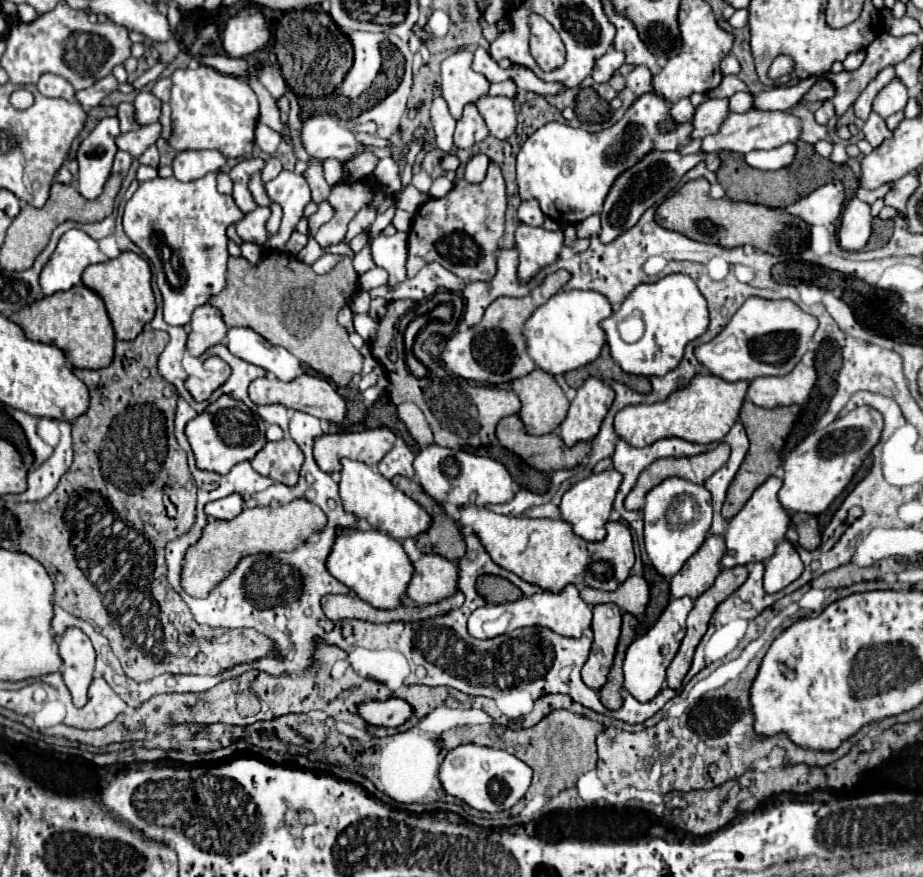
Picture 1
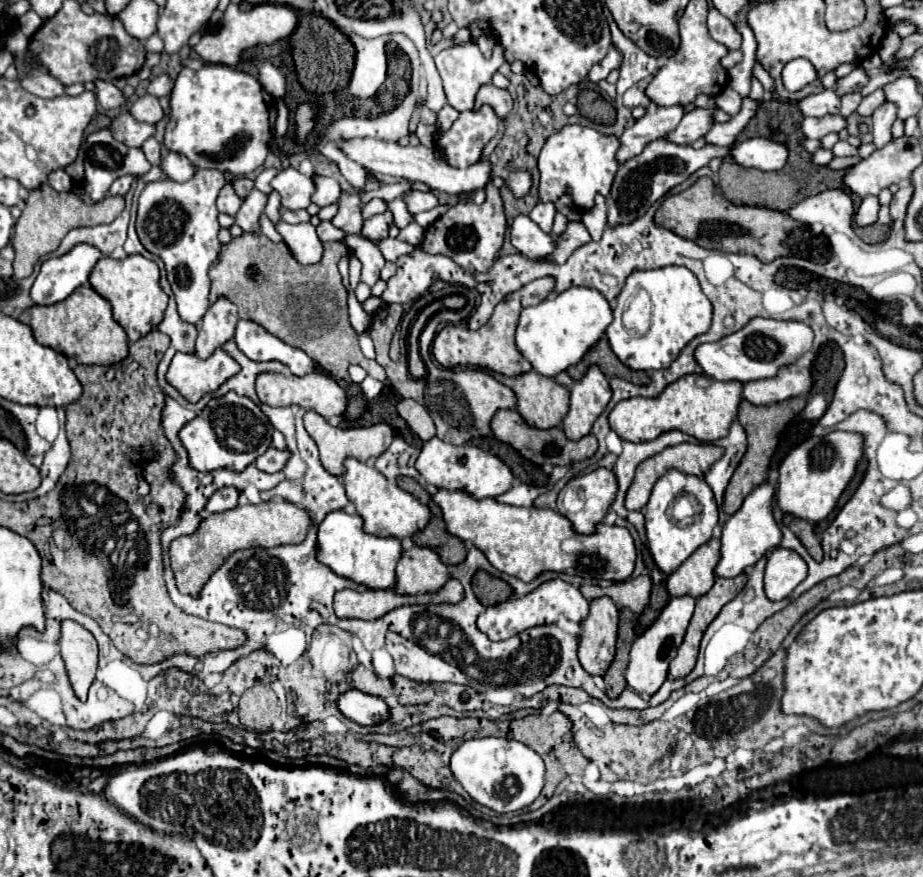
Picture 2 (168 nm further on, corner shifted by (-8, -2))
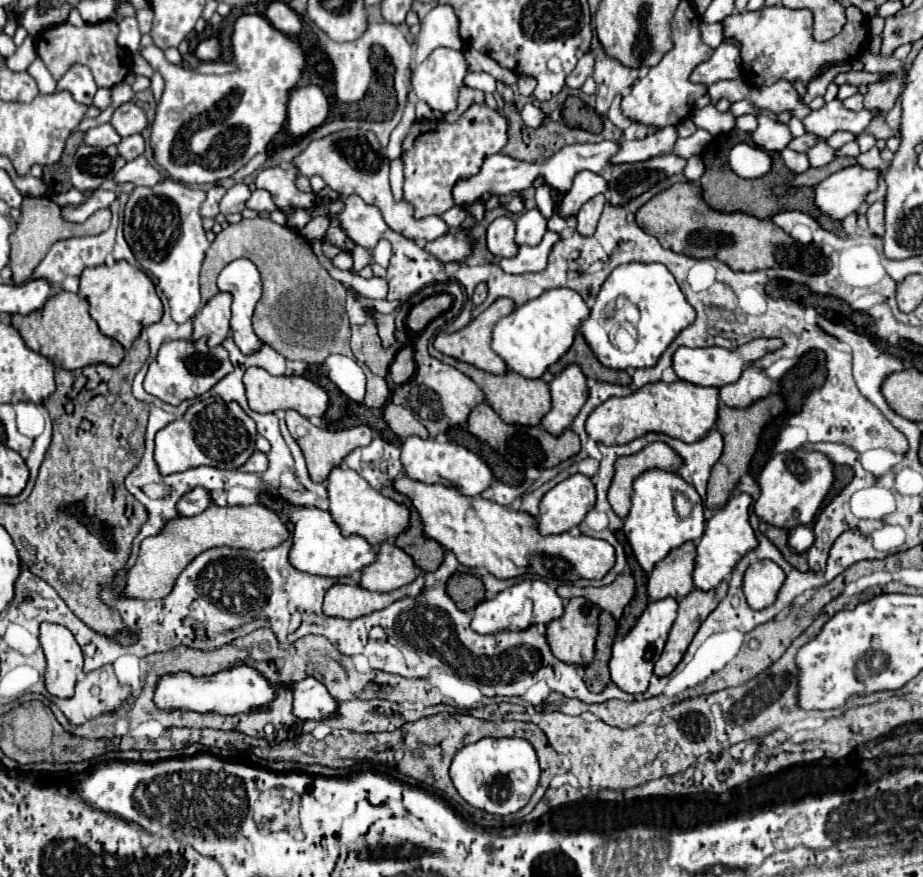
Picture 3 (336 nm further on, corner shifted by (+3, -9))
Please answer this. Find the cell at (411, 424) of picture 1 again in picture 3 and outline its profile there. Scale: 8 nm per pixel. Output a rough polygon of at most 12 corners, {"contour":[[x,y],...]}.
{"contour":[[388,403],[384,419],[398,437],[428,437],[426,427],[404,407]]}

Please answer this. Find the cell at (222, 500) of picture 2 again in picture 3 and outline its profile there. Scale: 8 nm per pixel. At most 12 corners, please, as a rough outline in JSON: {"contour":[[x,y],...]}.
{"contour":[[196,487],[178,501],[186,517],[200,515],[212,505],[210,491]]}

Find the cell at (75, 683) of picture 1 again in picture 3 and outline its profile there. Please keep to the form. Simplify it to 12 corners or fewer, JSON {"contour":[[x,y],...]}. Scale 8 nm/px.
{"contour":[[40,625],[46,689],[74,697],[84,657],[74,635]]}

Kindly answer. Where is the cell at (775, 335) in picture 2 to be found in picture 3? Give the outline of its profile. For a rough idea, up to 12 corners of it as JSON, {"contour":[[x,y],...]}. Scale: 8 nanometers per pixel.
{"contour":[[752,339],[738,349],[680,347],[672,369],[682,381],[724,387],[784,345]]}

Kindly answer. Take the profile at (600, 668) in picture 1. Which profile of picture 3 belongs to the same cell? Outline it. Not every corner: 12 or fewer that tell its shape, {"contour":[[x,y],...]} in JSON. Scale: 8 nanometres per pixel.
{"contour":[[570,599],[548,625],[552,653],[566,665],[594,659],[600,609]]}

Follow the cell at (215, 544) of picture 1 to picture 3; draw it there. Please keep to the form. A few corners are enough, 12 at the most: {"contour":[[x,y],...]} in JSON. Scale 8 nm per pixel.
{"contour":[[262,505],[170,521],[140,545],[126,597],[164,599],[214,547],[264,551],[290,537]]}

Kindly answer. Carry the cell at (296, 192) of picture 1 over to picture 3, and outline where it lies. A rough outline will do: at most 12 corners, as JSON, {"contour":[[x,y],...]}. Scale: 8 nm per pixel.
{"contour":[[280,167],[262,169],[256,187],[288,213],[310,209],[314,193],[298,191]]}

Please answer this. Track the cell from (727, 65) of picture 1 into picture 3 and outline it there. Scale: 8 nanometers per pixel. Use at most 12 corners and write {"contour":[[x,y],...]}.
{"contour":[[722,43],[692,81],[712,85],[740,77],[740,51]]}

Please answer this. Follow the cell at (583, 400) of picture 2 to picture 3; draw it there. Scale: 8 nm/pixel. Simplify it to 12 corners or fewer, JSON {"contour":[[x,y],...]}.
{"contour":[[578,365],[550,383],[552,409],[542,427],[552,435],[570,429],[588,399]]}

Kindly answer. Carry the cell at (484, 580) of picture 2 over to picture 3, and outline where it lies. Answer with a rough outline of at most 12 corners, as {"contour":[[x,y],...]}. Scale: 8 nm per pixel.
{"contour":[[456,573],[446,587],[462,611],[486,599],[484,583]]}

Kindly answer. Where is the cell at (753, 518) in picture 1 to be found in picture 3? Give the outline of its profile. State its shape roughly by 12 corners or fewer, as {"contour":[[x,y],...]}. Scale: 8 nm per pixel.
{"contour":[[734,495],[696,545],[694,585],[710,591],[758,547],[752,497]]}

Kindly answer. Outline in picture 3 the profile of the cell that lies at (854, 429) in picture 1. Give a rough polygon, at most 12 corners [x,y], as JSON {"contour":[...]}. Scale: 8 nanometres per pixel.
{"contour":[[778,453],[758,477],[754,513],[810,525],[832,483],[828,455]]}

